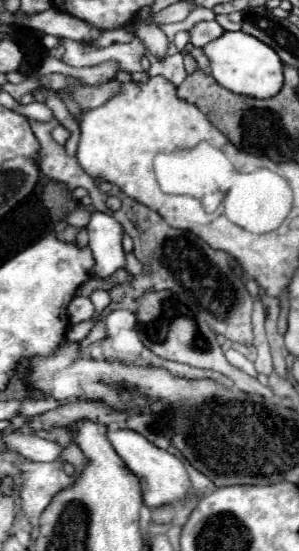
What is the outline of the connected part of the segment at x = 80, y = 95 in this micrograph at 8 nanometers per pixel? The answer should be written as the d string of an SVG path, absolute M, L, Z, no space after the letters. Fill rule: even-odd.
M109 80L109 82L101 84L101 86L95 86L95 88L83 84L83 86L73 90L73 96L75 96L75 100L79 102L79 106L83 110L89 110L89 108L97 108L103 102L107 102L117 92L117 88L119 88L117 80Z

